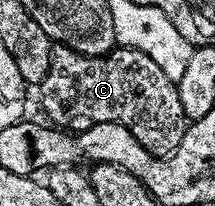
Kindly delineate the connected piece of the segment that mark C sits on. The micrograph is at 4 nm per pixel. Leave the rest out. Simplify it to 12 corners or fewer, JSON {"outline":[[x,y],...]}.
{"outline":[[63,45],[39,85],[54,125],[117,121],[155,156],[191,121],[141,50]]}

